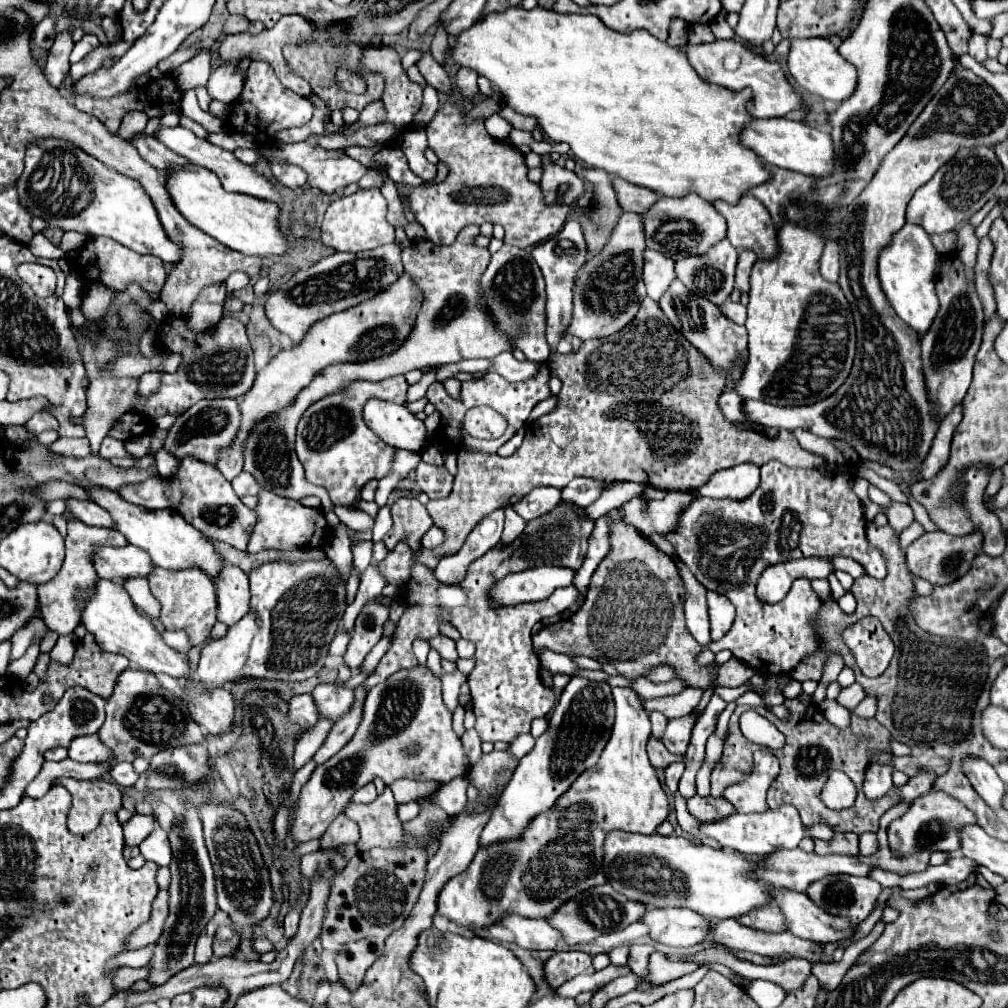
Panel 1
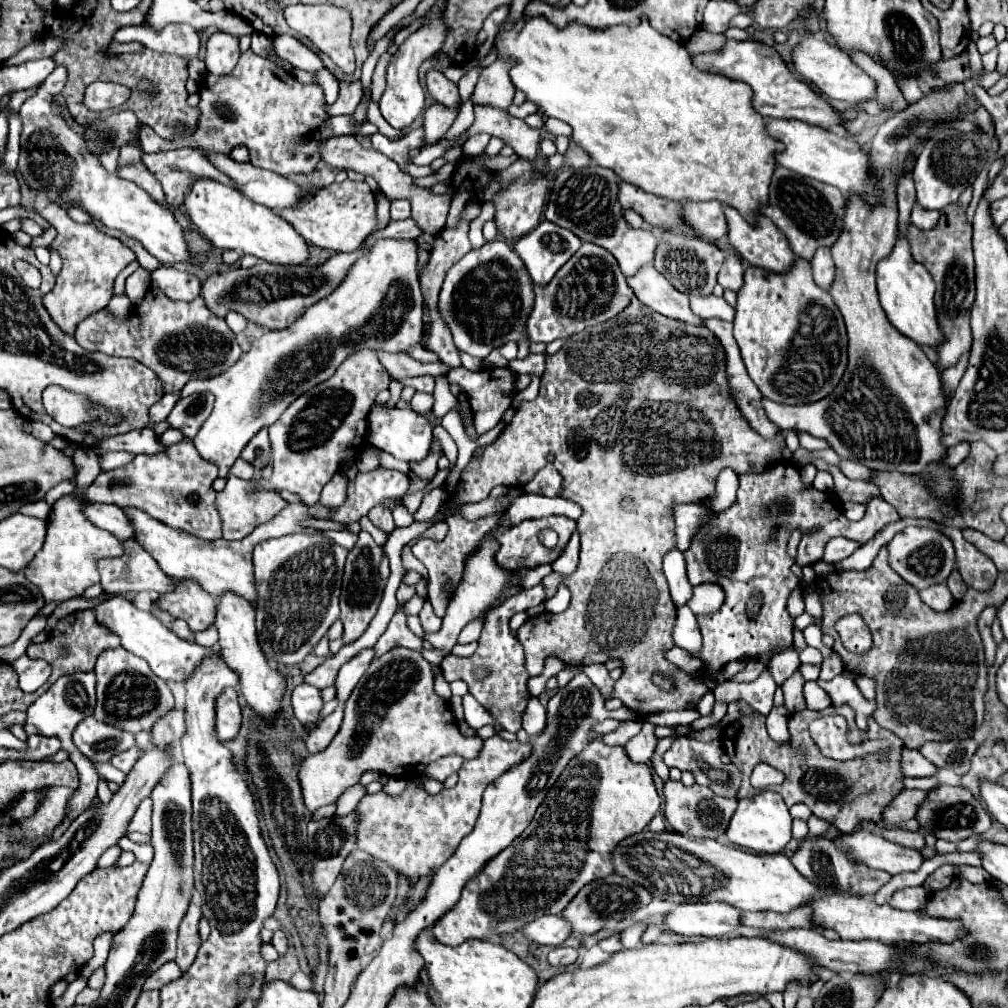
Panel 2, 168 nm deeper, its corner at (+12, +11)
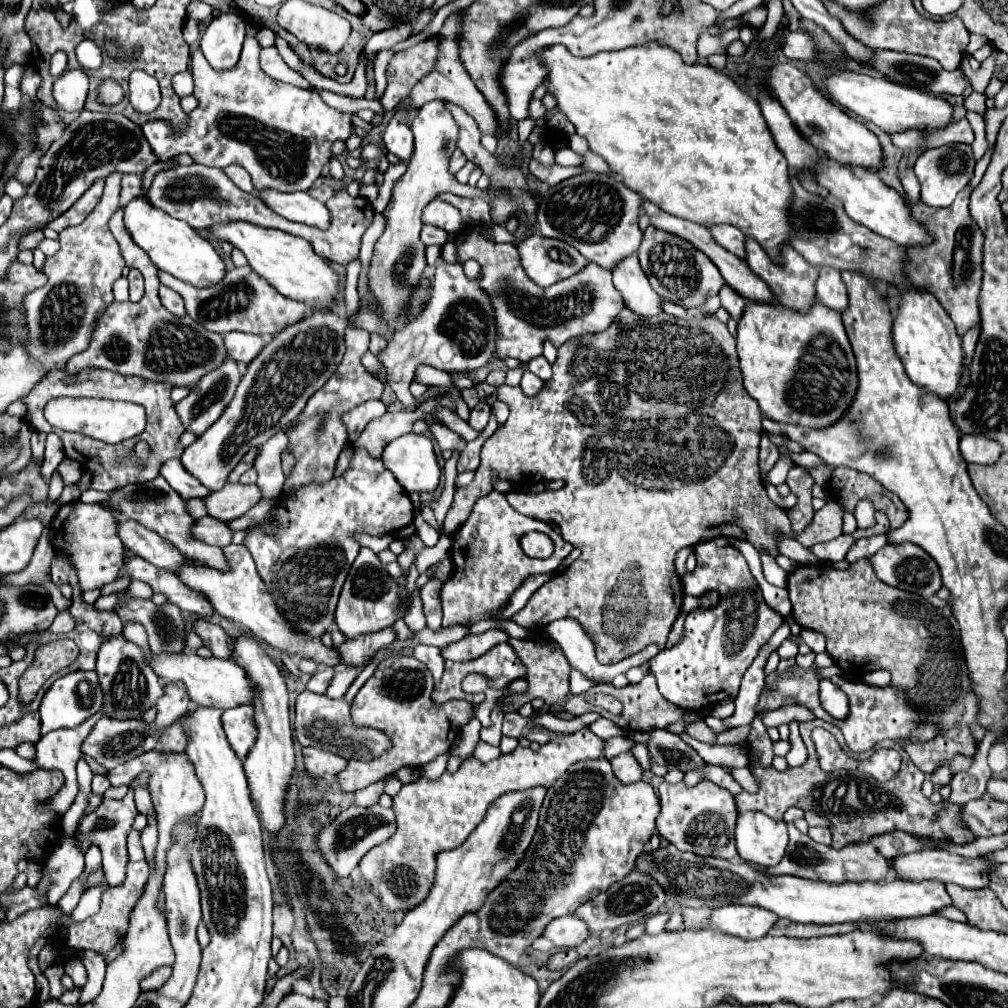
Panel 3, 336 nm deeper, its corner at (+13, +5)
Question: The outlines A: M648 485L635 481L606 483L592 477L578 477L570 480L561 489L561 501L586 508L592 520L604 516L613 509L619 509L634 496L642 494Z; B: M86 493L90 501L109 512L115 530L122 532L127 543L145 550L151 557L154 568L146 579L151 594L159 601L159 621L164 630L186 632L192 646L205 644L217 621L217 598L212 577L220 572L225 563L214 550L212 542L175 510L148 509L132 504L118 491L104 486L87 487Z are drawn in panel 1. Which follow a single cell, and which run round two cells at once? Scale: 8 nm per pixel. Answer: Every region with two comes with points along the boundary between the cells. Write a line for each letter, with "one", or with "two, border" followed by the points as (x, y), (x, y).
A: two, border (611, 483), (592, 503), (585, 507)
B: two, border (154, 566), (157, 565), (166, 569), (183, 569), (194, 565), (200, 567), (211, 577)

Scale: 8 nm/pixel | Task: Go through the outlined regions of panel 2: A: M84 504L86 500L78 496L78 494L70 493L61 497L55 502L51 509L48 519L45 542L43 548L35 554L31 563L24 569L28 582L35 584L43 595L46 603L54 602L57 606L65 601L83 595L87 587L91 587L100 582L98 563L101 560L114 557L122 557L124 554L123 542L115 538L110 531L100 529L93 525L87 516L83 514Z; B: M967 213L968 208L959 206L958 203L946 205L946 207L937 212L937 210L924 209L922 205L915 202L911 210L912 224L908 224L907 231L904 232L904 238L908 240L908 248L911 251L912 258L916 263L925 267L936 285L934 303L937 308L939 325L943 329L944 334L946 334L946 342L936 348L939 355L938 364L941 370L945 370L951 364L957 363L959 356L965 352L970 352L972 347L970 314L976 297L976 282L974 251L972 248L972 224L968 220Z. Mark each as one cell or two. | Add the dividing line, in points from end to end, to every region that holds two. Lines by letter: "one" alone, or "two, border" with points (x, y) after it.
A: one
B: two, border (938, 212), (939, 216), (932, 227), (923, 229), (912, 224)

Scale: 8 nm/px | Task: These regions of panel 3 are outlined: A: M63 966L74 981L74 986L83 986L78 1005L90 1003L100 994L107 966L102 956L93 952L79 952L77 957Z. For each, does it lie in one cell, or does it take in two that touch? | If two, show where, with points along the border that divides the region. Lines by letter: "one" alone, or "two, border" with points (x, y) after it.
A: two, border (77, 957), (81, 960), (86, 971), (86, 979), (83, 985)

